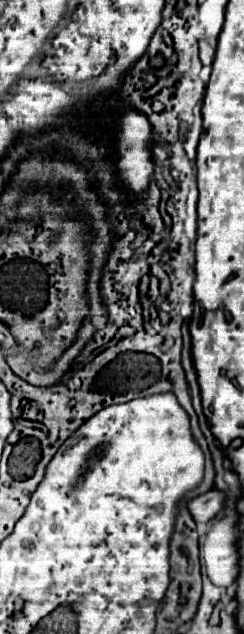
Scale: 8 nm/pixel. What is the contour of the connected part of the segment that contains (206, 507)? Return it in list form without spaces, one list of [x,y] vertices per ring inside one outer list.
[[[212,488],[210,492],[194,498],[188,504],[188,508],[190,508],[196,522],[210,522],[212,518],[216,518],[224,510],[224,500],[226,500],[224,492],[218,488]]]

